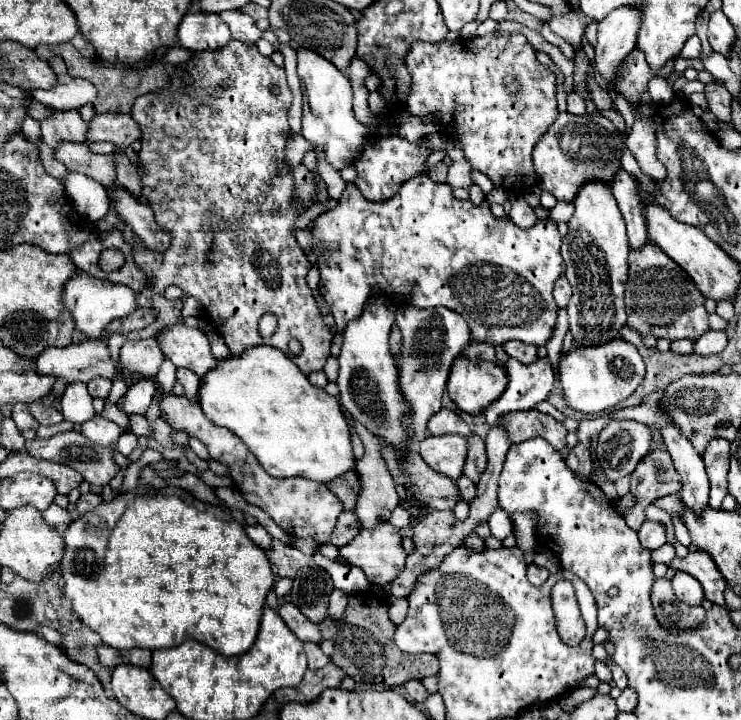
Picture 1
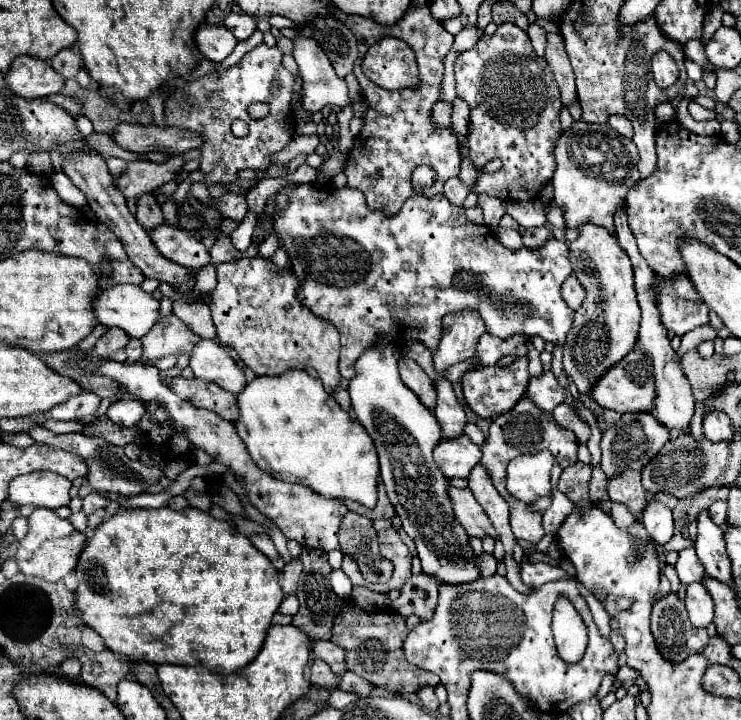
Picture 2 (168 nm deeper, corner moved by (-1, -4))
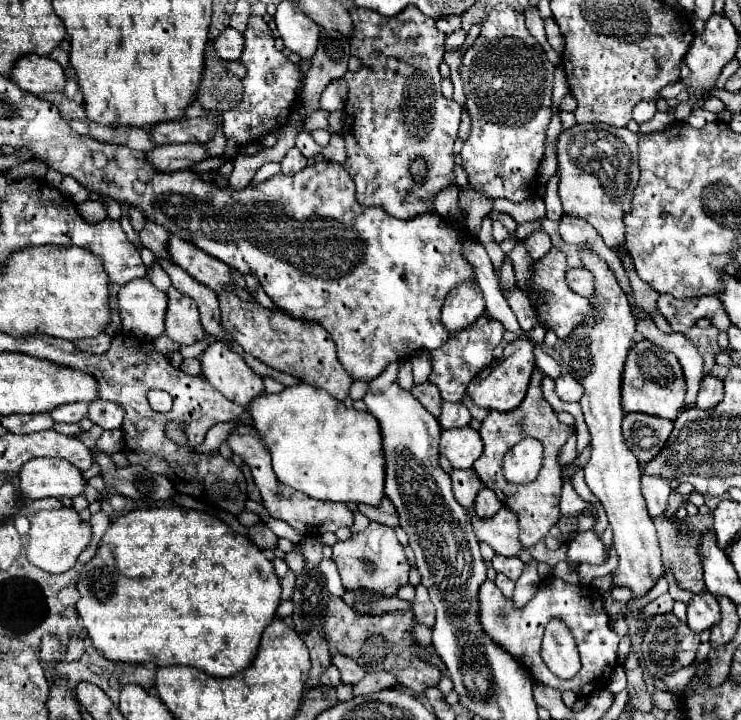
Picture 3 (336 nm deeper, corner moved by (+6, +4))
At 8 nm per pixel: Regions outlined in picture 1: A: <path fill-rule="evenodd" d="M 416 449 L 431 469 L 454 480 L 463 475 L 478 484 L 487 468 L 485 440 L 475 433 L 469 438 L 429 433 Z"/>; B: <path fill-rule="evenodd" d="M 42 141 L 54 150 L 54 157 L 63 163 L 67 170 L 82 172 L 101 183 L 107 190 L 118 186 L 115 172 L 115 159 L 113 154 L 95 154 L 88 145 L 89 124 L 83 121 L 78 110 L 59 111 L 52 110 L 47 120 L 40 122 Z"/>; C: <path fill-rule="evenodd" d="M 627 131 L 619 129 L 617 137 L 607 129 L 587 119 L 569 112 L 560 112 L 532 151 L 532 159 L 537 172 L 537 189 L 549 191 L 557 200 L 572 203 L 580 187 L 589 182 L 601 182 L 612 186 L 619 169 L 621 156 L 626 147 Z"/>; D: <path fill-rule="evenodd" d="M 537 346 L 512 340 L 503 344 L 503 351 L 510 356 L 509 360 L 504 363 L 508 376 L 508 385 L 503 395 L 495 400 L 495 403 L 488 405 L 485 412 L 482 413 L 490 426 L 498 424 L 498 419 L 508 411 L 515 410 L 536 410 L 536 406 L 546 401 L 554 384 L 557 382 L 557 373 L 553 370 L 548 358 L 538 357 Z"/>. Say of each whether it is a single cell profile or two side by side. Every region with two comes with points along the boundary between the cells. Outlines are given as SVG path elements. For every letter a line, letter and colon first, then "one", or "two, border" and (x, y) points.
A: two, border (467, 438), (466, 459), (462, 469), (463, 474)
B: two, border (87, 144), (63, 141), (55, 150)
C: one
D: two, border (510, 358), (514, 357), (523, 363), (538, 358)

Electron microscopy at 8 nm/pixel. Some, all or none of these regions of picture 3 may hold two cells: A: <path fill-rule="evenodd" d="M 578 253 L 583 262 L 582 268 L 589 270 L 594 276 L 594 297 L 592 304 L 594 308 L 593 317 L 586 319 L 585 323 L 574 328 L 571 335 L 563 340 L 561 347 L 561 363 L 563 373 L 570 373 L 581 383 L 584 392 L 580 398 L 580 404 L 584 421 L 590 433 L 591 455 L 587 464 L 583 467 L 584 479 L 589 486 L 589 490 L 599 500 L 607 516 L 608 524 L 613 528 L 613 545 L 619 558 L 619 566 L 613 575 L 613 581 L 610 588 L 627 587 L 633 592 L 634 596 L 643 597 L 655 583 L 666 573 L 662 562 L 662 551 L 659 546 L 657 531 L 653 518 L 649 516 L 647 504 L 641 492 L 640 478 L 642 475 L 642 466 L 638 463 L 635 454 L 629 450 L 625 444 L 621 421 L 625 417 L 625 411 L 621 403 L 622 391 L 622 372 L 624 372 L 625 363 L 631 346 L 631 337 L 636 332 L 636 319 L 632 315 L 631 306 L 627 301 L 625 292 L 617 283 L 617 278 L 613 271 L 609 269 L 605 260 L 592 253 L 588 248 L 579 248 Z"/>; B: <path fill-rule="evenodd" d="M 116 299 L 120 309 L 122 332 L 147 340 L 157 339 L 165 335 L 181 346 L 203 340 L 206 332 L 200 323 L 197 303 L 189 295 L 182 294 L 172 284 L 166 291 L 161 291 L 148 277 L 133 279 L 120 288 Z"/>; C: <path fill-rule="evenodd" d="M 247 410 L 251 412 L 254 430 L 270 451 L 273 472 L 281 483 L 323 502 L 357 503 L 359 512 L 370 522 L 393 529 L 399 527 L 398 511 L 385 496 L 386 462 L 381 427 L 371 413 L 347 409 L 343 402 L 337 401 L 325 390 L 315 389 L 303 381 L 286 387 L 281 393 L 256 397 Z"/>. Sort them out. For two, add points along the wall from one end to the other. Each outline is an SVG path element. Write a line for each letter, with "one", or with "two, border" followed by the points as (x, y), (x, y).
A: one
B: two, border (166, 291), (167, 306), (164, 317), (164, 334)
C: two, border (386, 496), (379, 506), (358, 504)

